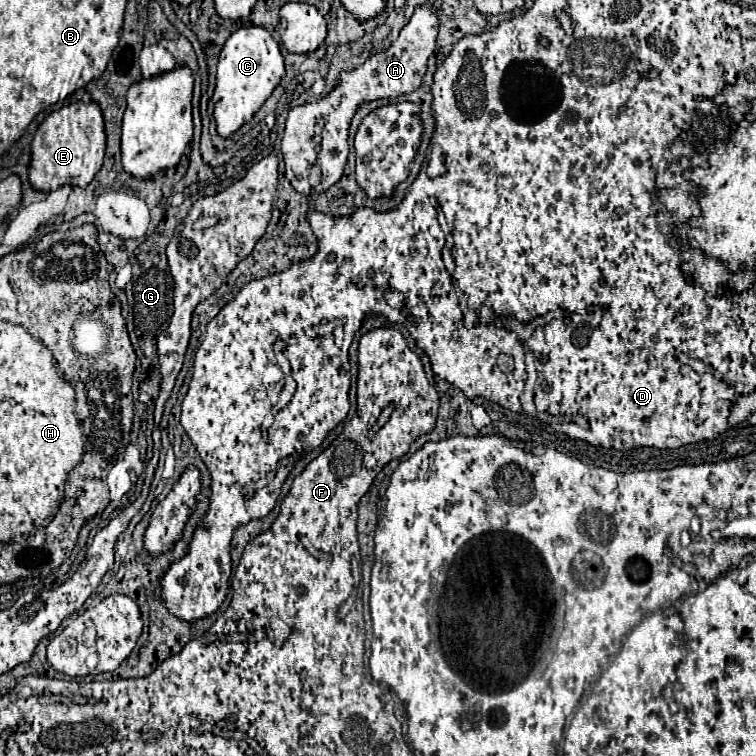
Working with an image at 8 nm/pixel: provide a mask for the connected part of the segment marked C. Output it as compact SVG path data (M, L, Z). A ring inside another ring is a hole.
M241 27L237 29L221 49L219 65L217 65L217 87L213 93L215 103L215 121L217 131L221 137L229 137L235 133L245 121L249 121L273 89L279 85L281 77L285 75L283 57L279 45L275 43L273 35L265 27Z

